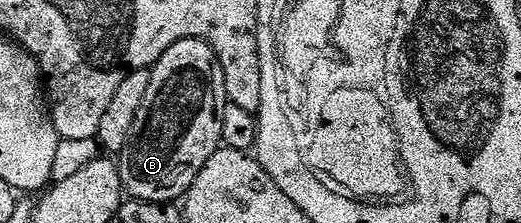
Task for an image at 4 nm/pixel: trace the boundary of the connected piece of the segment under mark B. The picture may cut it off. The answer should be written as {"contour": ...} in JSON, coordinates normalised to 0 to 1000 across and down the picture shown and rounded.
{"contour":[[[384,166],[340,170],[299,265],[296,291],[288,296],[288,314],[278,444],[271,444],[271,480],[263,480],[263,534],[255,534],[255,570],[240,659],[225,691],[228,816],[236,825],[246,888],[328,910],[349,888],[370,821],[378,767],[393,749],[393,713],[401,713],[401,695],[409,695],[422,664],[428,623],[424,516],[438,448],[413,238]]]}

